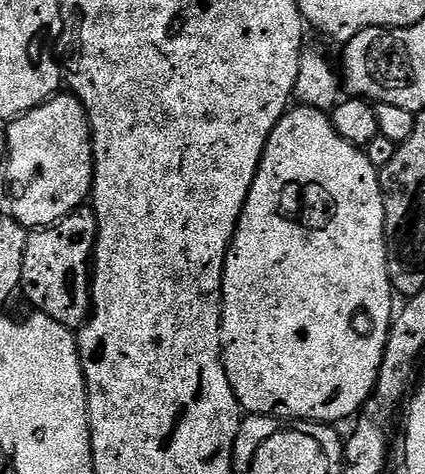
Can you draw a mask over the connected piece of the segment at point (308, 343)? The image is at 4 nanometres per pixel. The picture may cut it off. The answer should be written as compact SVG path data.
M298 105L287 108L286 114L276 123L264 147L256 179L248 191L248 199L242 208L234 238L230 241L230 250L226 252L222 272L222 362L238 404L247 414L273 415L295 422L338 423L334 421L346 421L350 416L353 418L374 393L374 384L388 343L390 322L396 316L396 294L390 284L386 262L384 195L378 175L379 170L368 163L365 152L338 134L329 112Z

